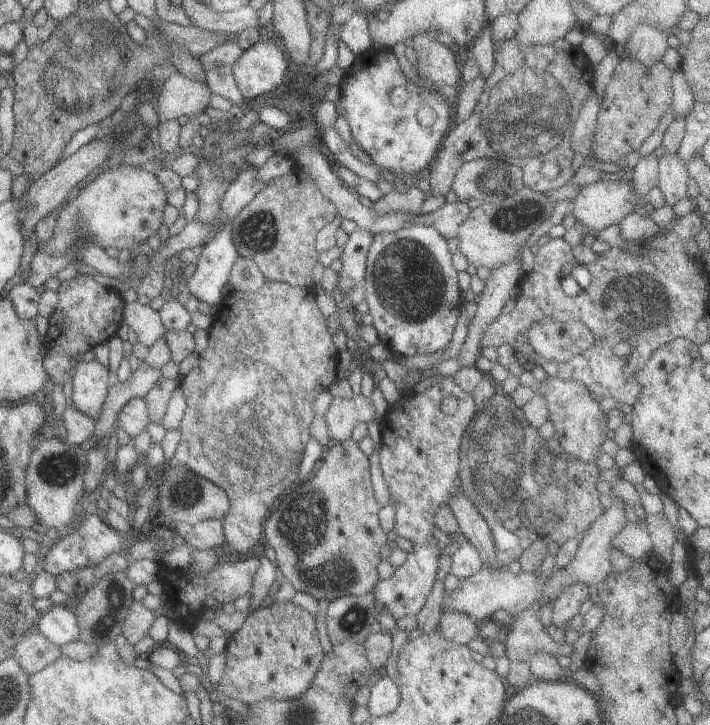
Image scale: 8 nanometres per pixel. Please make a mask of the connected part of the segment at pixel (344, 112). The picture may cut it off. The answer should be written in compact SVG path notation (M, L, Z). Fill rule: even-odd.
M371 49L357 59L338 85L341 95L338 96L336 114L347 121L353 141L373 164L406 175L416 175L428 166L451 127L448 100L440 93L432 93L410 83L390 49ZM395 86L404 86L407 91L406 101L400 105L392 105L387 96Z

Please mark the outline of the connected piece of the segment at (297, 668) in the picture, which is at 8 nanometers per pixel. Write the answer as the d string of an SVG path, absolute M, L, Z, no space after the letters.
M291 601L275 603L249 613L239 630L228 636L224 650L225 668L221 678L208 688L219 696L222 703L236 700L247 706L253 706L261 700L286 700L301 696L309 688L323 659L313 616Z

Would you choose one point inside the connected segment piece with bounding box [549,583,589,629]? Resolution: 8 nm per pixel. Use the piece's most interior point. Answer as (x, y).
(566, 605)

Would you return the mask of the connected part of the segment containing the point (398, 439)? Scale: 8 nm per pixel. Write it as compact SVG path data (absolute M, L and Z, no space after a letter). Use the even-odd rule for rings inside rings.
M450 375L419 394L411 391L401 394L397 402L387 407L379 421L382 447L379 450L380 474L387 485L389 498L395 504L392 530L397 537L409 540L413 546L403 564L395 568L388 578L379 579L371 588L375 613L383 608L395 620L414 616L423 607L431 591L440 556L438 542L433 537L433 516L441 504L448 503L449 498L460 490L458 451L476 408L471 394L460 390ZM448 397L457 401L457 408L452 415L443 414L440 409L442 400Z

